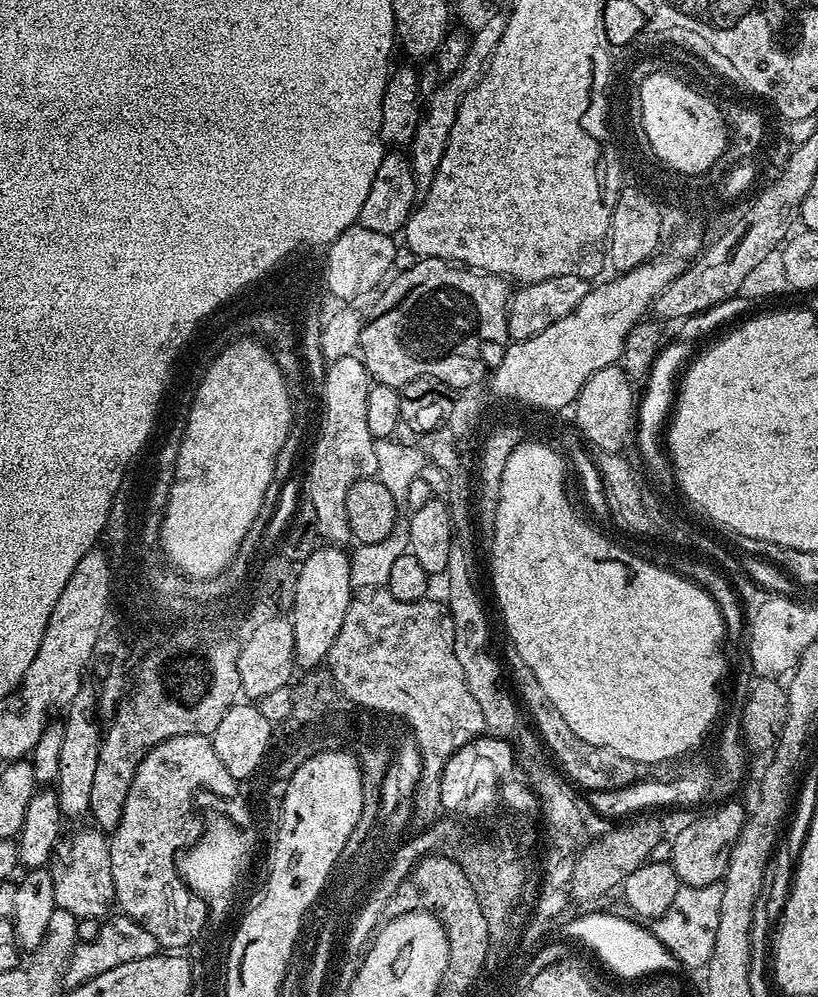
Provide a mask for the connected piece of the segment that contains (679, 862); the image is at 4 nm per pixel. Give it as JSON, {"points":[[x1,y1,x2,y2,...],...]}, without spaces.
{"points":[[724,802,713,807,713,812,692,820,672,840,672,869,678,874,683,886,710,886,721,883,730,862,731,848,742,834,746,819,746,808,735,802]]}

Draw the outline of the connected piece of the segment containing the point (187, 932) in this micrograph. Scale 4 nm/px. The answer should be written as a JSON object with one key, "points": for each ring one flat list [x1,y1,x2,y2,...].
{"points":[[198,734,172,736,155,744,144,753,130,781,122,818,107,837,115,903,123,915,139,920,148,928,161,949,184,950,199,938,204,923,209,923,209,908,204,898,181,880,175,866,176,853,197,835,196,800,207,792,228,800,236,788,238,781,218,762,218,754,214,754,212,737]]}

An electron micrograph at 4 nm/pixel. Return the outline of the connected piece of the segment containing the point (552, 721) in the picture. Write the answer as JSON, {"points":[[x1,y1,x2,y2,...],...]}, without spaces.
{"points":[[540,688,532,690,528,698,528,712,532,715,538,726,539,737,558,760,557,765,561,768,564,776,575,785,585,791,619,789,633,784,639,777,640,766,630,759,623,759,620,754,615,754,605,747,593,746,585,742,578,734,567,725,566,718,555,708,554,702,546,698,546,693]]}

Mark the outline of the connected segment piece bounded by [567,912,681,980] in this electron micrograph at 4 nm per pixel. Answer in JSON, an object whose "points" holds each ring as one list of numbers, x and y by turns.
{"points":[[588,912,568,919,568,934,578,936,581,942,590,946,594,944,596,950,600,950,600,954,618,970,622,980,642,978,660,971,678,972,680,963,662,946,655,933,632,920,608,912]]}

